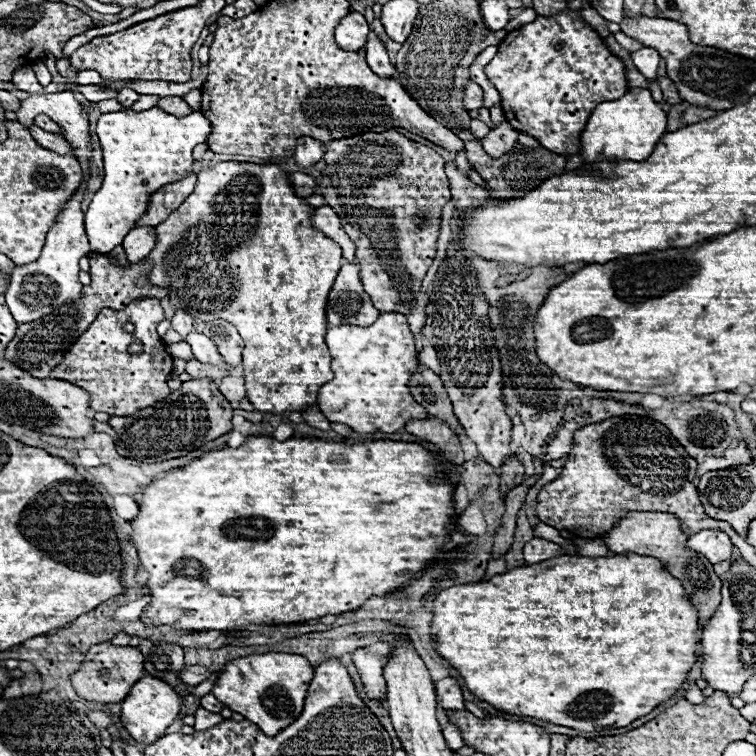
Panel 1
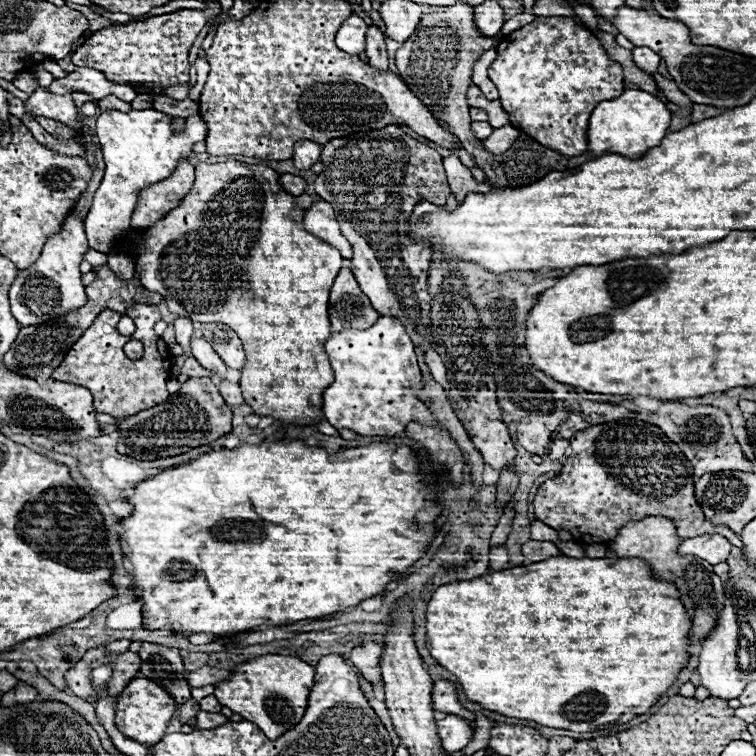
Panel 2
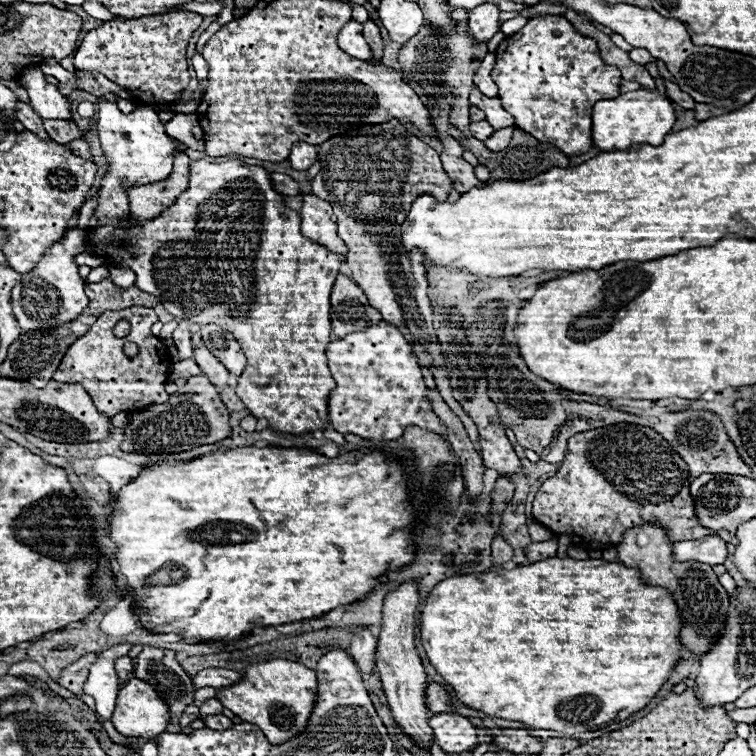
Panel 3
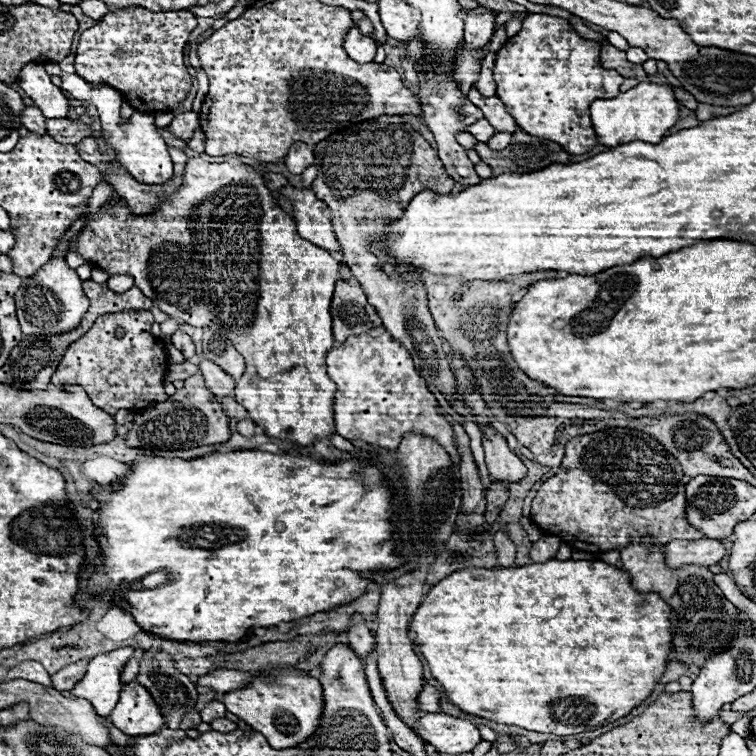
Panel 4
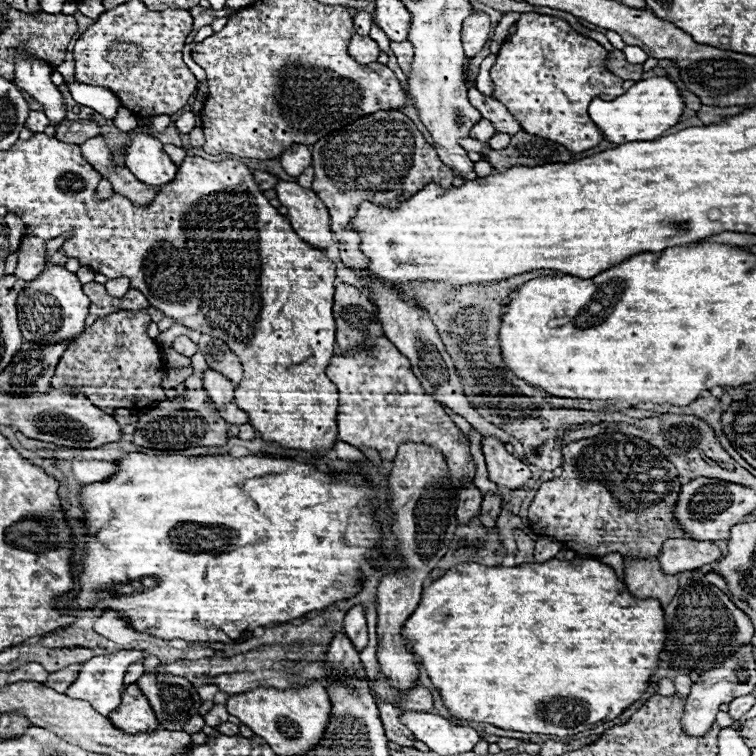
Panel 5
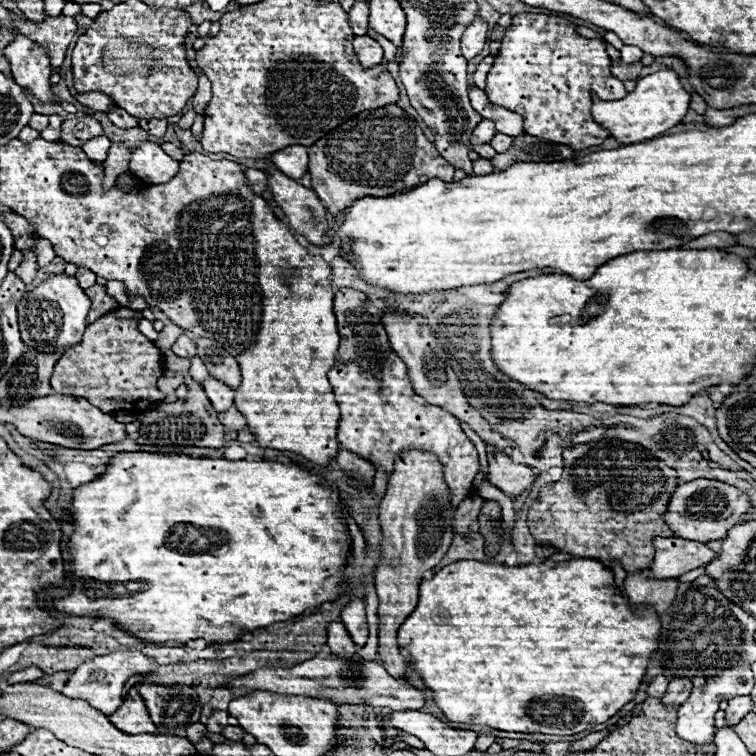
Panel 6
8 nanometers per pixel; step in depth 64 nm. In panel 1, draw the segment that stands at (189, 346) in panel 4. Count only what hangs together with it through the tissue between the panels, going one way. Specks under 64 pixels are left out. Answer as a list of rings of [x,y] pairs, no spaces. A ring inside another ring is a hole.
[[[176,310],[174,318],[172,318],[172,328],[174,328],[176,332],[180,332],[182,338],[192,332],[192,324],[194,324],[194,318],[192,318],[190,314],[186,314],[184,310]]]

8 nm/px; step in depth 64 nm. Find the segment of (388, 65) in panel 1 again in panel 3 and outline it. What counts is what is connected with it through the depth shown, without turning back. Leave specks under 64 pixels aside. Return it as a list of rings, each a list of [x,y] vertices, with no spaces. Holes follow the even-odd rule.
[[[364,22],[364,38],[368,40],[370,44],[370,50],[372,50],[372,60],[382,64],[382,56],[384,56],[384,42],[382,42],[382,36],[378,32],[378,26],[374,22]]]

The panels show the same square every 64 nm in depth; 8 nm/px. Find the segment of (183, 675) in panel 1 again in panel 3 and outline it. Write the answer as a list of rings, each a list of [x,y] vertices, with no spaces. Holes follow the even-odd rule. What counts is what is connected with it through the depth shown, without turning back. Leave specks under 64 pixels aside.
[[[204,668],[196,676],[192,676],[196,688],[204,688],[204,686],[222,688],[222,686],[234,684],[234,680],[238,682],[238,678],[240,678],[240,672],[226,670],[226,668]]]

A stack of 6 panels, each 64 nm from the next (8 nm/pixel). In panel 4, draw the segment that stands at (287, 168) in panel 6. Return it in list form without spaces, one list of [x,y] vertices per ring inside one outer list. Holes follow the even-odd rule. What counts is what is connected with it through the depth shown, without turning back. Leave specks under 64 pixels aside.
[[[296,142],[292,144],[288,156],[286,156],[286,166],[292,174],[302,174],[308,166],[314,164],[314,148],[304,144],[304,142]]]

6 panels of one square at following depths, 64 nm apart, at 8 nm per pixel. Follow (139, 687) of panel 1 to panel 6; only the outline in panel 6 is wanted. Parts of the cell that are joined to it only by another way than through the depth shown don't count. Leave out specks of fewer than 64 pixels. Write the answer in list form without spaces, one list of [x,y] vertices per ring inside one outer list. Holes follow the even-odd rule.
[[[136,686],[130,688],[122,706],[114,714],[110,714],[110,722],[126,734],[152,734],[152,732],[156,732],[156,724],[152,722],[148,708],[146,708],[142,696],[138,694]]]

